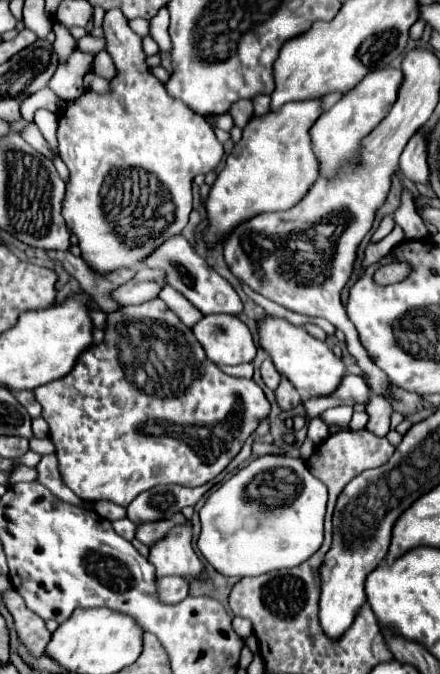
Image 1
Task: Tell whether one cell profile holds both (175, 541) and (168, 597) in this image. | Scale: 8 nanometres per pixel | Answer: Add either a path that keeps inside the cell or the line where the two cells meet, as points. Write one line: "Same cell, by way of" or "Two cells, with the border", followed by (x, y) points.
Two cells, with the border (158, 578), (166, 576), (179, 576), (188, 578)

